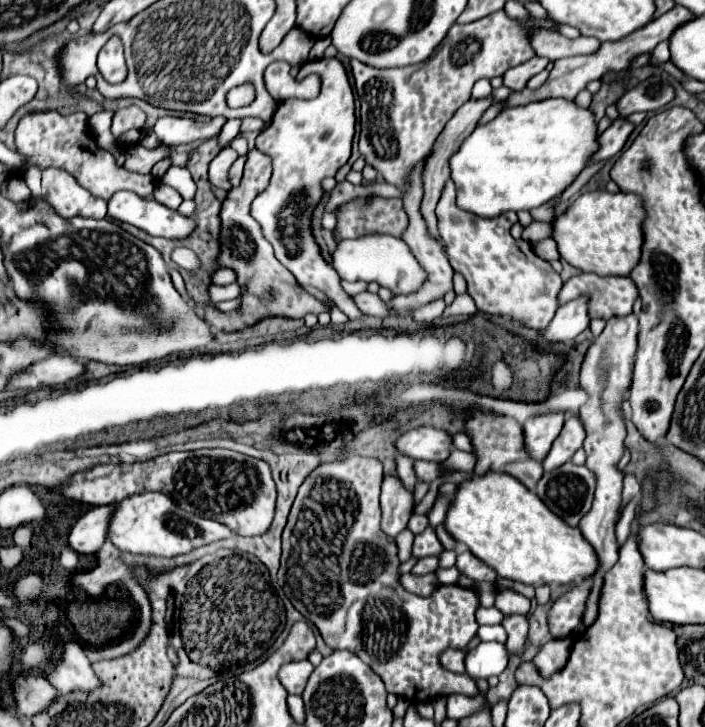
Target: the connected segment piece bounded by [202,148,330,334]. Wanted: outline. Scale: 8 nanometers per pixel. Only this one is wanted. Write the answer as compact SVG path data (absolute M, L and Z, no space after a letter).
M256 148L250 150L240 186L230 188L228 196L222 202L220 254L216 256L214 266L234 270L238 276L236 282L242 286L242 292L240 292L240 306L230 312L218 312L210 306L202 306L204 320L218 332L226 332L226 334L242 332L264 318L304 318L306 314L330 312L330 306L326 302L308 294L296 282L296 278L274 258L272 246L264 240L260 226L250 216L250 204L266 188L266 184L270 184L270 176L272 176L272 160Z

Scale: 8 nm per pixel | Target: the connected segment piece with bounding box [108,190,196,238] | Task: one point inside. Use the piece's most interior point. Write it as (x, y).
(148, 215)

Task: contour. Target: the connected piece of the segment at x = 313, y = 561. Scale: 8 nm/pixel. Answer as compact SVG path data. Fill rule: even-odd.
M348 456L332 462L322 462L306 476L298 488L288 524L282 534L282 560L278 570L278 584L292 602L292 606L310 620L332 650L350 650L366 662L386 684L386 690L412 704L432 702L440 696L466 694L476 696L476 682L468 674L456 674L440 664L440 654L448 648L462 650L478 632L474 612L478 608L478 594L462 586L438 586L432 596L422 598L400 586L398 566L384 570L384 560L398 560L396 538L384 536L380 528L380 482L382 464L376 458Z

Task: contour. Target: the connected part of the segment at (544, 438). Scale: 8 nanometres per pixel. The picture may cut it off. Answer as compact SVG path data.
M538 414L524 422L526 450L534 460L544 460L554 438L560 434L564 424L564 414Z

